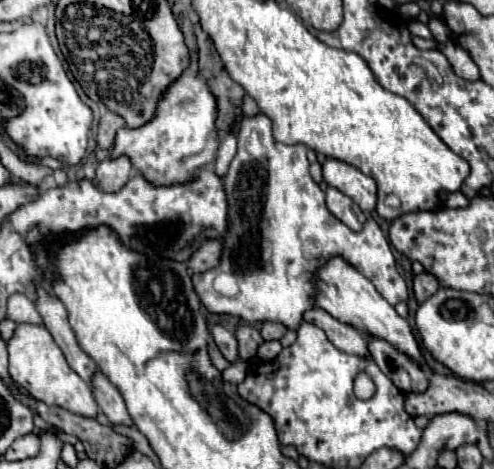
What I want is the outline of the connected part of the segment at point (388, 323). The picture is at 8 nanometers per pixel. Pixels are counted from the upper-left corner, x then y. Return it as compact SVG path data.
M330 258L326 266L320 268L318 272L318 296L316 296L316 306L324 308L328 314L332 314L336 320L350 324L352 328L356 328L358 332L366 332L372 338L380 338L390 342L396 350L400 350L402 354L406 354L408 358L412 358L420 368L424 368L424 356L420 352L420 346L416 342L416 336L412 334L412 328L408 326L408 322L404 318L400 318L394 310L394 306L390 306L374 288L374 284L370 284L370 280L366 280L360 272L356 272L346 260L342 258Z

